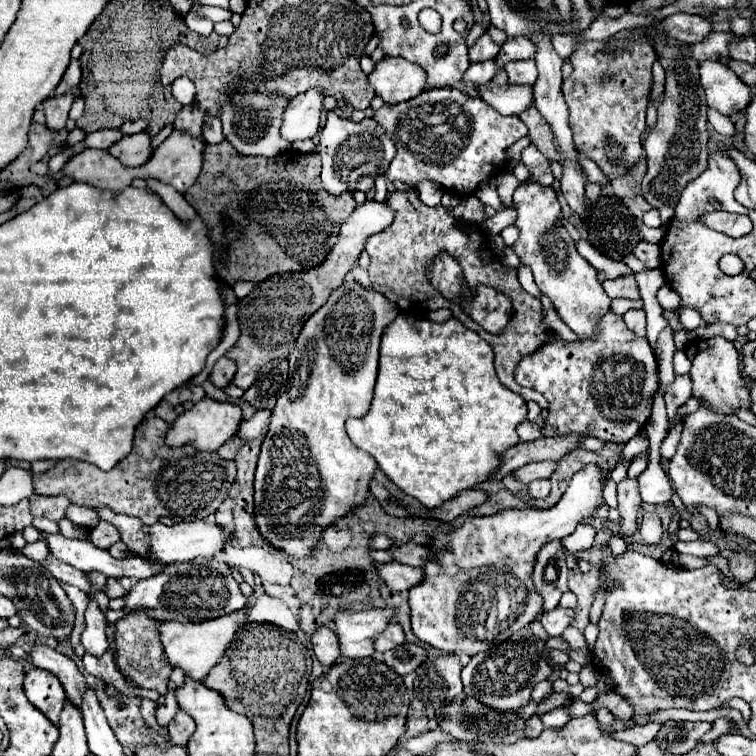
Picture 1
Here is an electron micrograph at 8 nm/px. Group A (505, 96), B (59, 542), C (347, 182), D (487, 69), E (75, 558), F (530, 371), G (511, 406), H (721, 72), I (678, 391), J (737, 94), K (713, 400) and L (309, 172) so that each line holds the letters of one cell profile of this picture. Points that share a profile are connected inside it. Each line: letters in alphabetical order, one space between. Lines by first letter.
A
B E
C
D
F
G
H J
I
K
L

